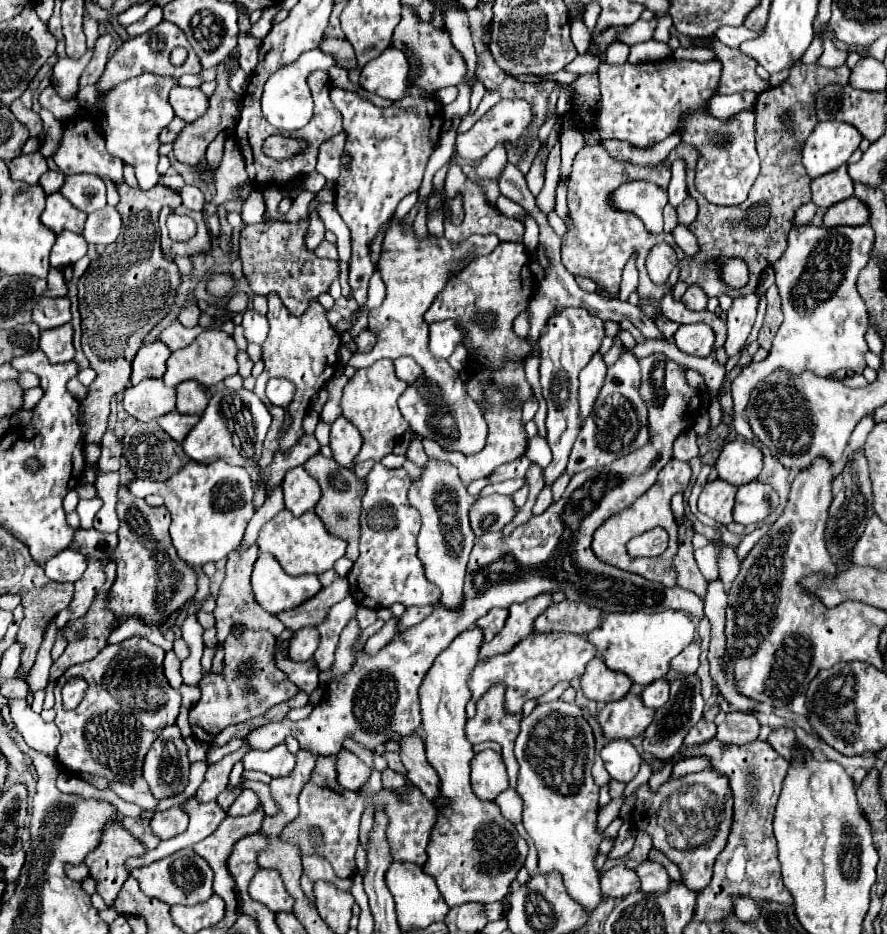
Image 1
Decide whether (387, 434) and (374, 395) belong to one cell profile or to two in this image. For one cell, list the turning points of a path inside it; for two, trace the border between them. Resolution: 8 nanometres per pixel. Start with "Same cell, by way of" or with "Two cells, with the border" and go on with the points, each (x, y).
Same cell, by way of (384, 432)

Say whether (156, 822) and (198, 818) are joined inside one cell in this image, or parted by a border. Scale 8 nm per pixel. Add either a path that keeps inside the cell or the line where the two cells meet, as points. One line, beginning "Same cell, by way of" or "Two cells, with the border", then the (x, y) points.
Two cells, with the border (162, 840), (172, 839), (187, 830), (189, 816), (184, 812), (181, 804)

